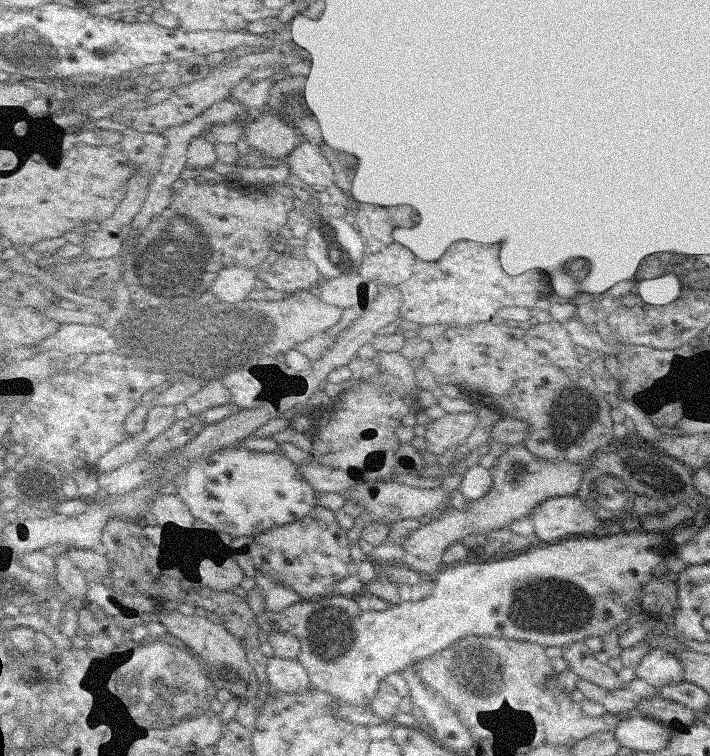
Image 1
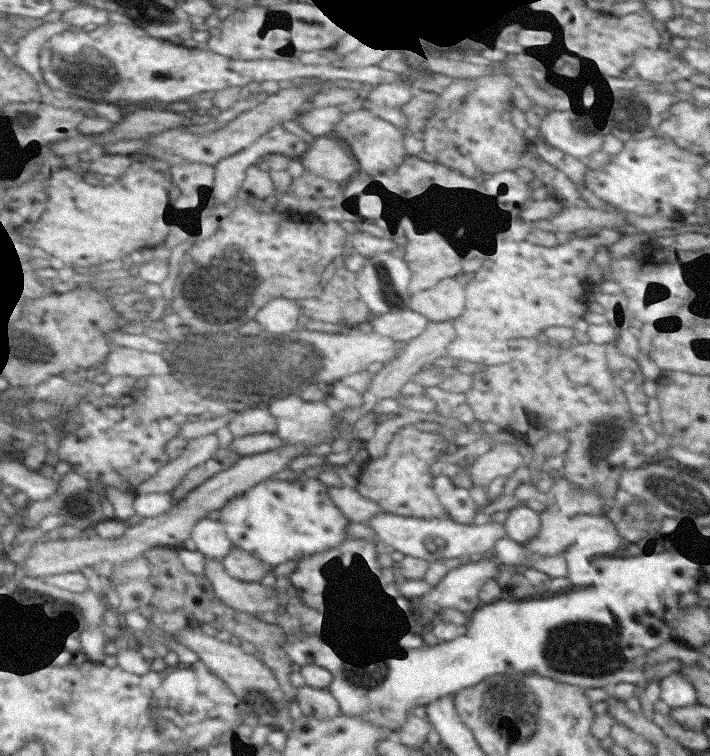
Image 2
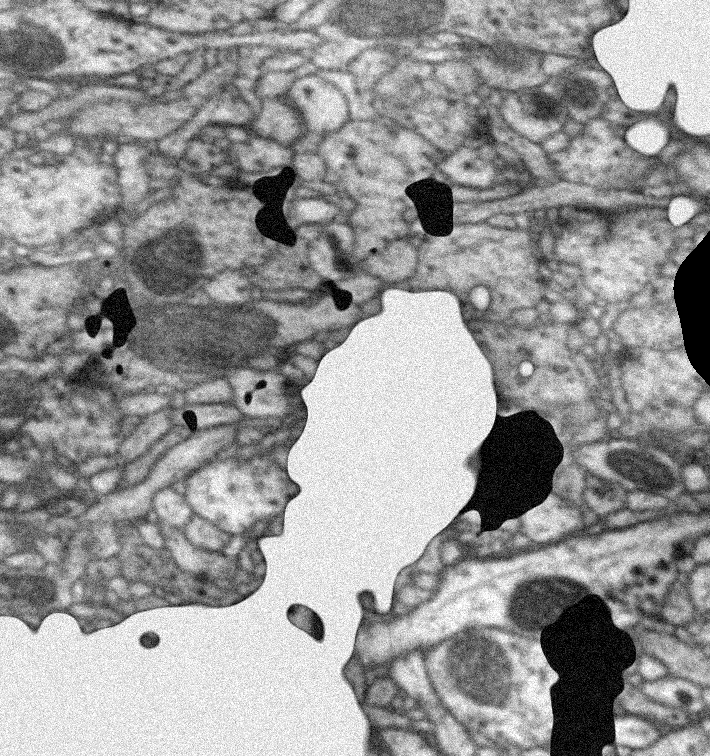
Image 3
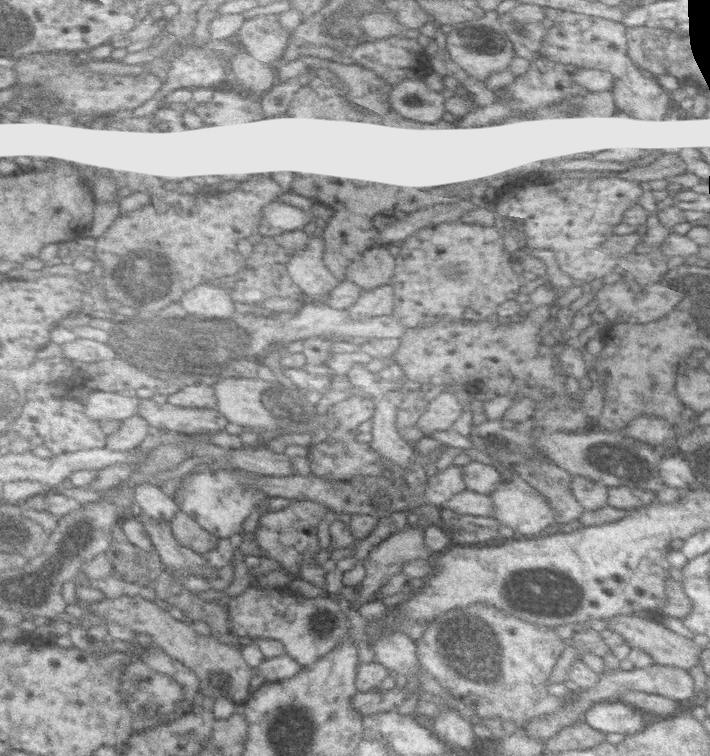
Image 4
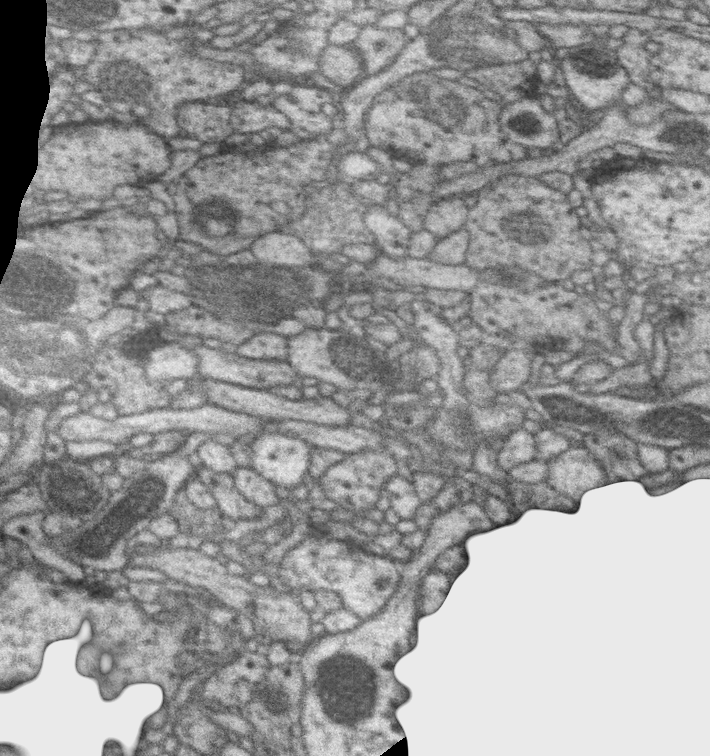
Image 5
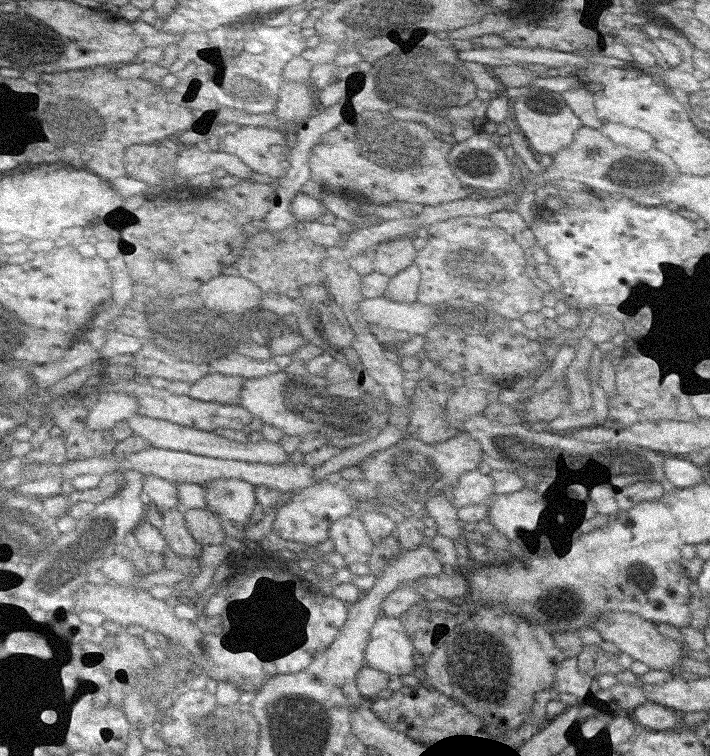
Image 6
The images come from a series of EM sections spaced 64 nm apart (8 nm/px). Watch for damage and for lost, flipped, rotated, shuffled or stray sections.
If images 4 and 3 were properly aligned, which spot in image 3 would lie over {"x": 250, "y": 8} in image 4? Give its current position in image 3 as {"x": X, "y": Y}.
{"x": 311, "y": 63}

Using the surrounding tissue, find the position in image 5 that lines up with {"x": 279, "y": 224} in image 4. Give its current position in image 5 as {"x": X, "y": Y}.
{"x": 354, "y": 174}

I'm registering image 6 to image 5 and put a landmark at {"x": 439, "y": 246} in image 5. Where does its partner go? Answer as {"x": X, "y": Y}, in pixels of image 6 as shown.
{"x": 388, "y": 287}

